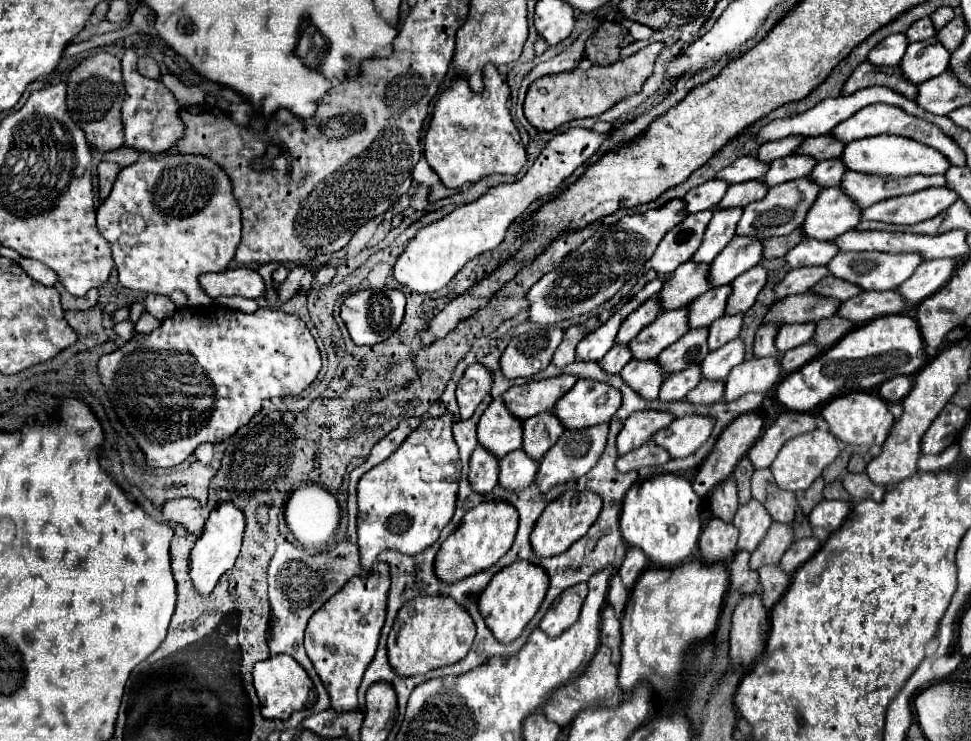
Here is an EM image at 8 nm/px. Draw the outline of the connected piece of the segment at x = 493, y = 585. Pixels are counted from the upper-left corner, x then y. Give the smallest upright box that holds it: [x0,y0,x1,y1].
[478,561,548,645]

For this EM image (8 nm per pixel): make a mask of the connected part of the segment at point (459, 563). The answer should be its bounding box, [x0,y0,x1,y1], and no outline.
[434,501,518,583]

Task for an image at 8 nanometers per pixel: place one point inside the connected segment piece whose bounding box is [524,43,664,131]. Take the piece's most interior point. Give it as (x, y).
(555, 99)

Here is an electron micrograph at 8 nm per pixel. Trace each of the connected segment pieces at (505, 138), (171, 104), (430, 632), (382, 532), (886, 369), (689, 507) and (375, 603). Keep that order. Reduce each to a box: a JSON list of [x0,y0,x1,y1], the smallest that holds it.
[[424,75,526,187],[122,47,182,153],[388,597,476,677],[358,413,460,571],[776,313,928,413],[620,477,702,569],[306,563,390,713]]

